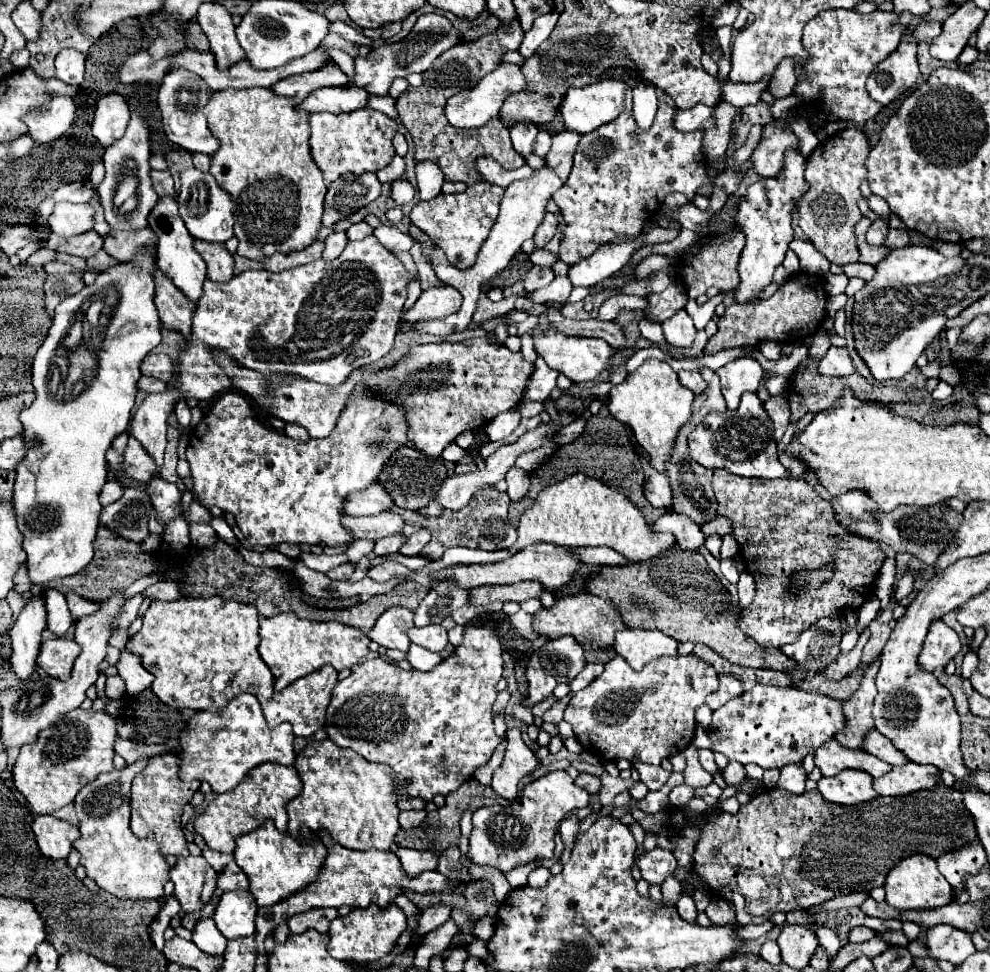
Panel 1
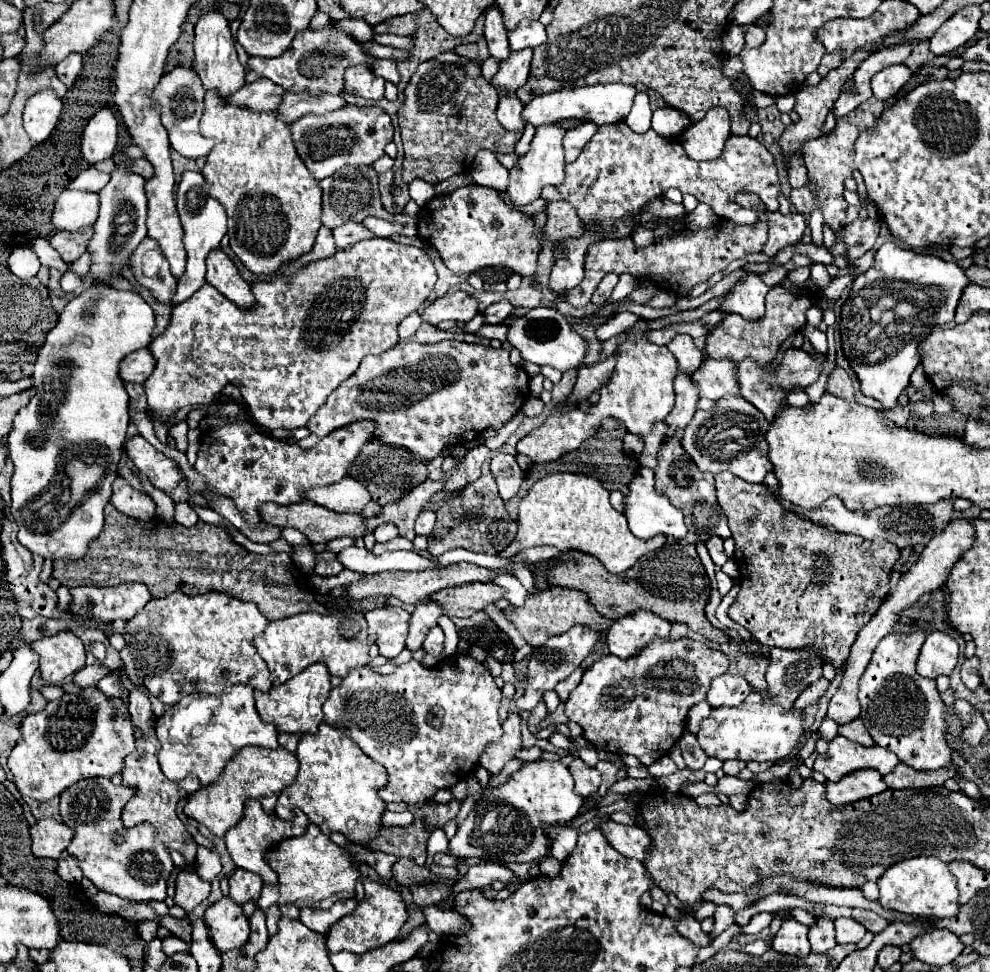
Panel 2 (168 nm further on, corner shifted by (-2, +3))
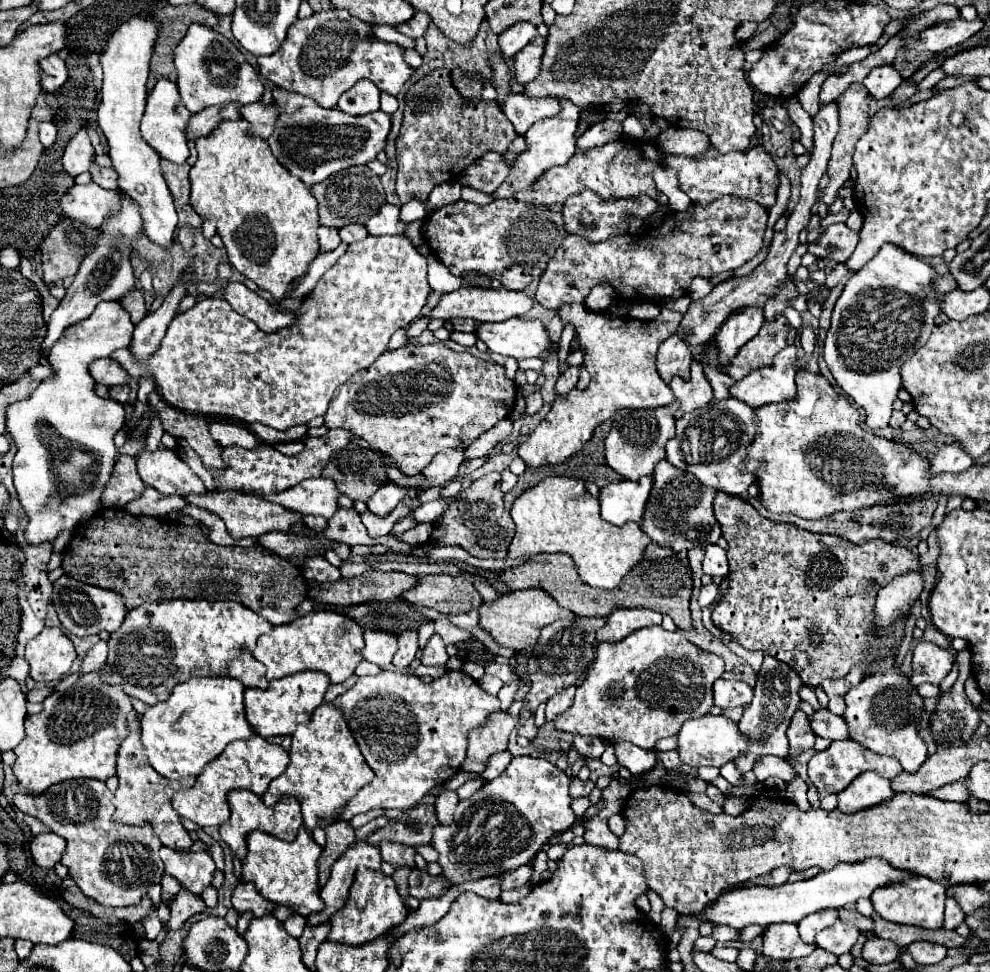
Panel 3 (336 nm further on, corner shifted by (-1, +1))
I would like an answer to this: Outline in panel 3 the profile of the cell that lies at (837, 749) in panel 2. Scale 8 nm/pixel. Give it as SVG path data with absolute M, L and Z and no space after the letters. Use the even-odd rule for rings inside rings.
M852 740L832 742L826 750L816 752L810 758L810 762L808 762L808 776L818 786L820 798L824 798L826 794L838 794L838 792L842 792L856 776L860 776L866 770L872 770L872 772L880 774L882 778L892 780L896 774L902 772L902 766L900 766L900 762L896 762L896 758L880 756L880 754L864 748L860 742L852 742Z

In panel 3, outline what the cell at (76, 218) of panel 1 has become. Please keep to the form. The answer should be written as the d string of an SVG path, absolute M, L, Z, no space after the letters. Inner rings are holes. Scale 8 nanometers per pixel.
M76 184L62 196L60 208L66 218L98 228L104 218L116 212L120 206L116 202L116 192L104 190L98 184Z

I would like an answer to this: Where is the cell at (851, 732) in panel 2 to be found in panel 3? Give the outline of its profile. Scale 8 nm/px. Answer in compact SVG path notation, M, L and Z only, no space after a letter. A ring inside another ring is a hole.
M818 710L814 714L814 720L810 722L810 728L816 736L822 736L822 738L828 738L828 740L846 740L846 738L850 738L846 720L842 716L832 714L830 710Z

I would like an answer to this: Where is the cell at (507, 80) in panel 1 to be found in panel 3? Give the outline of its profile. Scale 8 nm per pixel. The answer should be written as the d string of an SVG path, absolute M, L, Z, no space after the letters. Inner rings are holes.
M536 36L524 50L520 50L514 56L514 72L516 72L516 82L526 84L538 76L540 70L540 58L544 52L544 38Z

